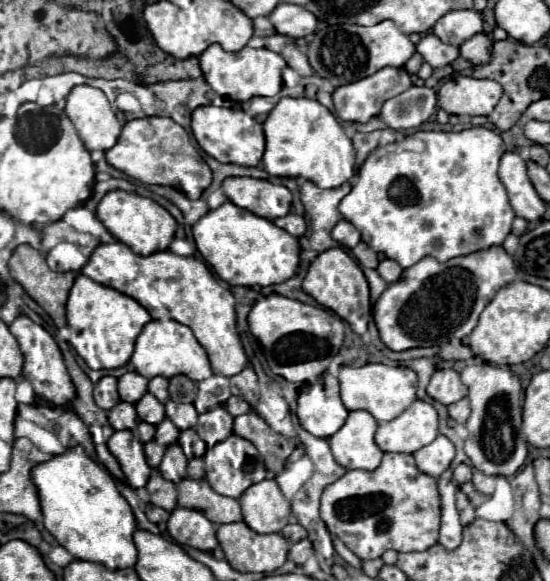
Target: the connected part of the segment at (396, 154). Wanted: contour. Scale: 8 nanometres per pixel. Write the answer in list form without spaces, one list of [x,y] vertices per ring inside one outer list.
[[[478,126],[478,128],[468,128],[468,130],[462,130],[462,132],[414,132],[410,136],[406,136],[404,140],[400,142],[392,142],[392,144],[386,144],[386,146],[378,146],[374,152],[368,154],[366,162],[360,166],[358,170],[358,180],[356,184],[352,186],[350,194],[342,198],[340,202],[340,212],[342,216],[352,222],[360,234],[362,234],[362,240],[376,252],[382,252],[386,254],[386,258],[390,260],[396,260],[402,268],[410,268],[414,266],[416,262],[420,262],[422,258],[426,256],[432,256],[436,258],[438,262],[448,262],[450,258],[456,258],[456,256],[468,256],[472,252],[478,252],[478,250],[486,250],[490,246],[496,246],[496,244],[502,244],[506,240],[506,236],[510,234],[512,230],[512,220],[516,218],[512,206],[510,206],[510,200],[508,200],[508,192],[498,176],[498,166],[500,166],[500,158],[502,154],[506,152],[504,148],[504,142],[500,138],[500,134],[496,134],[494,130],[490,128],[484,128],[484,126]]]

